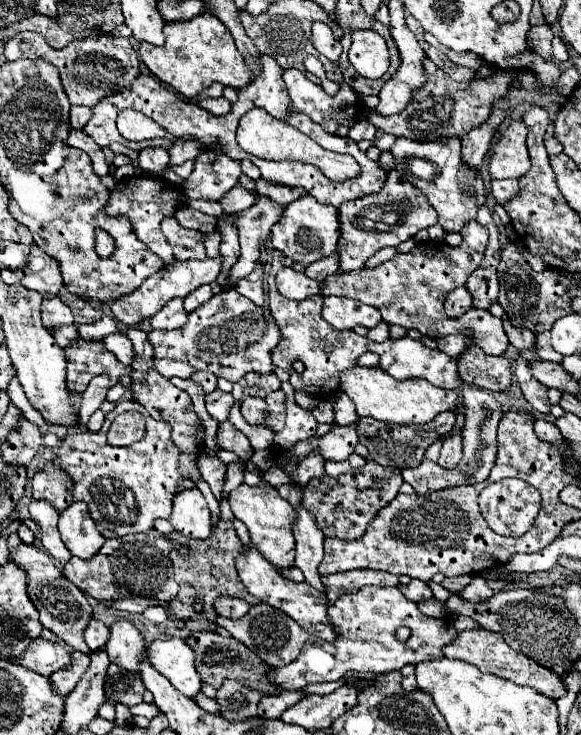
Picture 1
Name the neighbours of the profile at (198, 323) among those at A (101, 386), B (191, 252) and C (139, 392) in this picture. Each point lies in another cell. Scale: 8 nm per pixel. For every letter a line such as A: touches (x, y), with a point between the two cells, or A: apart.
A: apart
B: apart
C: touches (151, 345)

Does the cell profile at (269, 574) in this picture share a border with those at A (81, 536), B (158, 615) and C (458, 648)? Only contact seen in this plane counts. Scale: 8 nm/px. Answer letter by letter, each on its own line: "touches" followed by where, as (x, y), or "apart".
A: apart
B: apart
C: apart

